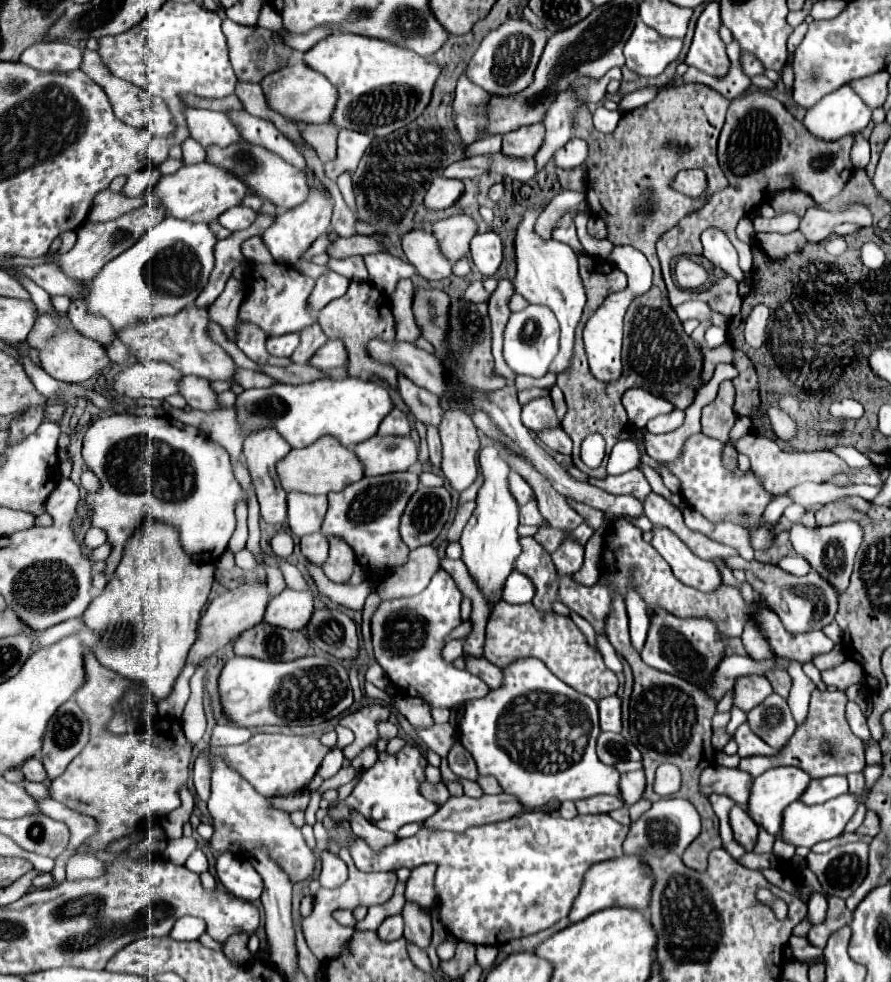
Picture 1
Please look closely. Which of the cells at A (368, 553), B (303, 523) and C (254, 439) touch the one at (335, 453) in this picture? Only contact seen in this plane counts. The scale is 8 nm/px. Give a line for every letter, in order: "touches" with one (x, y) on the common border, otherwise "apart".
A: touches (347, 486)
B: touches (307, 492)
C: touches (277, 472)

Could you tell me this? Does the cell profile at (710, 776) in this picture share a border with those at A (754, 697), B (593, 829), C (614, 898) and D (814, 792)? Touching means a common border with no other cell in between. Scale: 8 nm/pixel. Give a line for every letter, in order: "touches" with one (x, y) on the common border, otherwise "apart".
A: apart
B: apart
C: apart
D: apart

